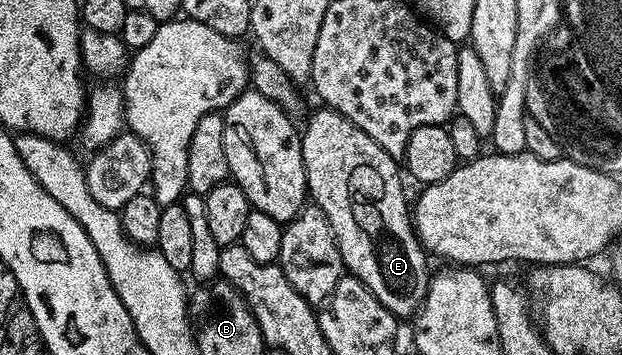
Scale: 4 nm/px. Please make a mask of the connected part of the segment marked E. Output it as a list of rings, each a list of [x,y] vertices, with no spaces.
[[[325,106],[319,109],[319,112],[311,114],[306,128],[304,124],[300,132],[309,199],[320,210],[324,210],[324,218],[328,218],[328,226],[340,250],[343,269],[364,282],[364,286],[368,286],[368,290],[372,290],[372,294],[380,298],[382,305],[393,316],[413,317],[426,297],[432,269],[426,265],[428,253],[414,232],[412,208],[408,200],[406,204],[399,161],[376,146],[376,142],[372,142],[372,138],[368,138],[368,134],[364,134],[360,126],[348,122],[344,114]]]

